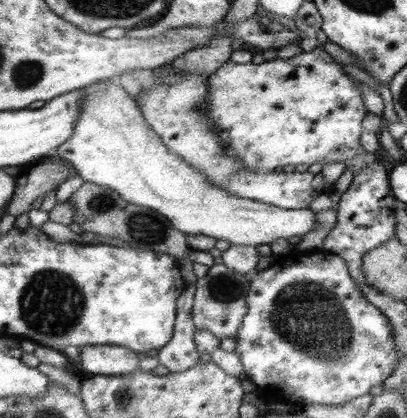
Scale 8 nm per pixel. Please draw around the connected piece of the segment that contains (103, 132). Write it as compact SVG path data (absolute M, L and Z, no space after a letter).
M116 80L98 82L82 90L84 103L77 129L69 142L58 147L58 153L60 159L66 159L75 167L76 173L83 177L85 182L117 191L127 203L161 211L178 231L185 232L186 235L205 235L215 241L228 241L230 245L257 247L263 244L271 245L279 239L288 241L292 237L303 238L322 223L318 213L311 208L286 210L262 201L230 194L219 187L163 143L162 136L150 126L137 101L133 100Z

